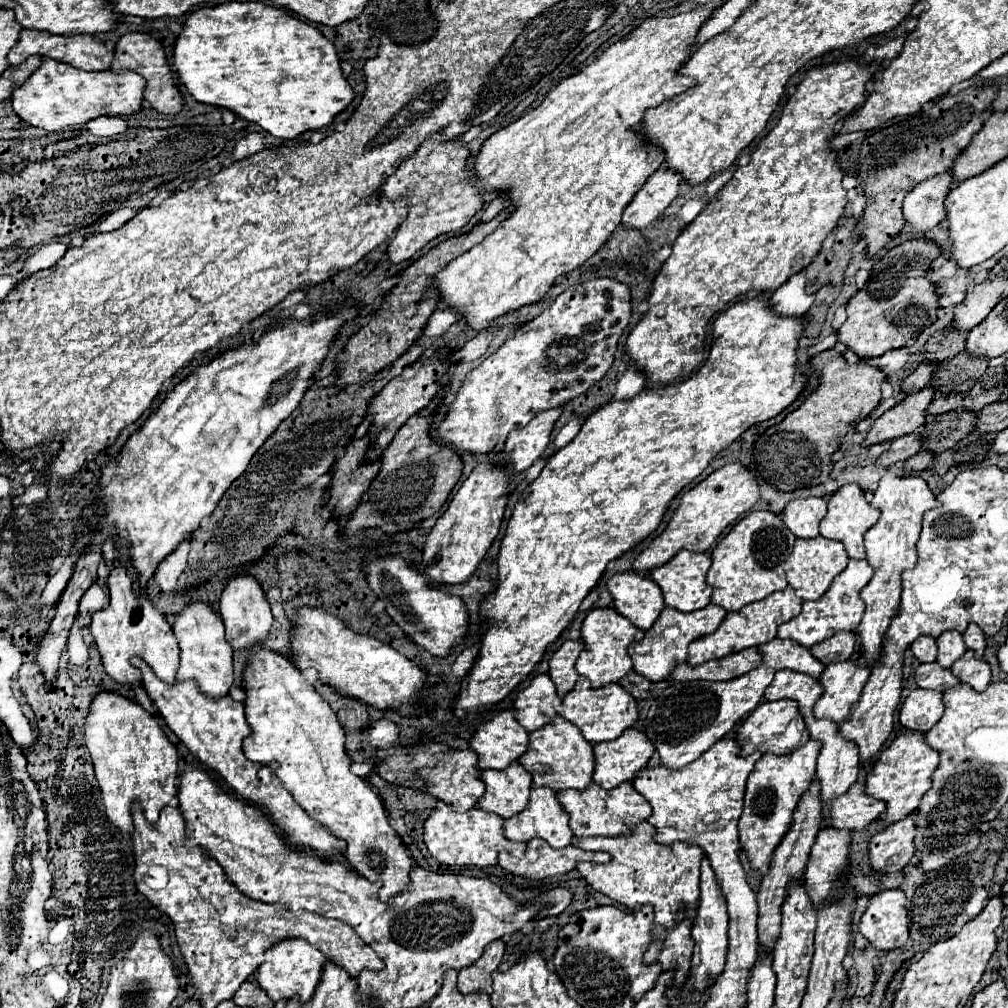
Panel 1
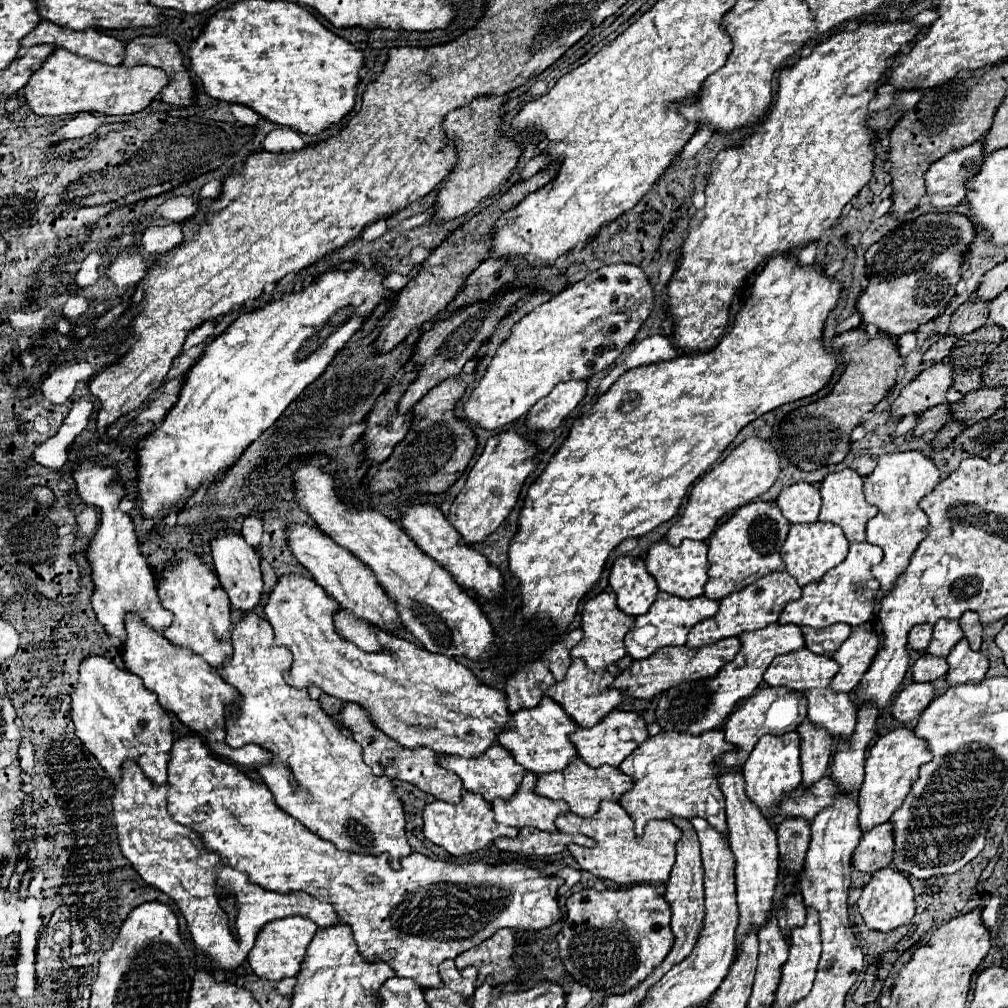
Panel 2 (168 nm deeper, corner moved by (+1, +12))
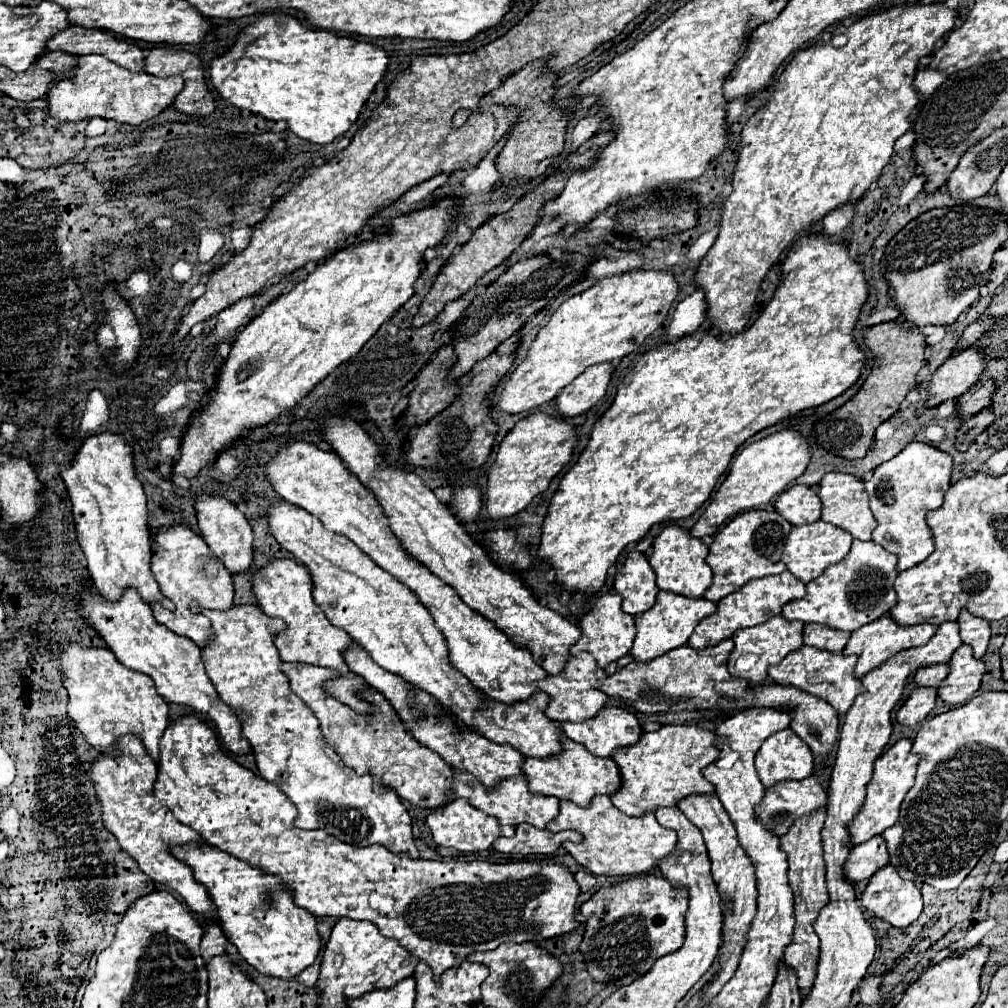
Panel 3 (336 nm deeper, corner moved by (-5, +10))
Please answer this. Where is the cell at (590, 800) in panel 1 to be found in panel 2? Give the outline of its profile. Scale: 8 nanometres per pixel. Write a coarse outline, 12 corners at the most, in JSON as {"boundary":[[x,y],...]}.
{"boundary":[[581,758],[537,776],[539,796],[565,800],[583,818],[619,800],[633,780]]}

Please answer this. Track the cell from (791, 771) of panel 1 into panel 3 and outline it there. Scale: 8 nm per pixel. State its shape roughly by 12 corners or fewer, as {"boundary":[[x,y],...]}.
{"boundary":[[791,728],[755,756],[765,788],[813,774],[811,750]]}

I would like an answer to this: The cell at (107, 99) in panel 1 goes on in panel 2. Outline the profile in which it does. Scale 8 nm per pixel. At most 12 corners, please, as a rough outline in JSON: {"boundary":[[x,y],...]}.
{"boundary":[[65,48],[27,86],[45,118],[135,114],[169,84],[151,66],[107,66]]}

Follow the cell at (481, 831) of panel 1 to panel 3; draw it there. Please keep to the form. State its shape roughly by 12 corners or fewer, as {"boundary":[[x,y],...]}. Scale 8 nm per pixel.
{"boundary":[[465,798],[427,816],[435,844],[487,850],[499,820]]}

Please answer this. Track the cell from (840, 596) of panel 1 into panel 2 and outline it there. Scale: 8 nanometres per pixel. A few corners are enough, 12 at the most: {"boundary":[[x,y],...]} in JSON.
{"boundary":[[883,550],[849,556],[785,606],[781,624],[825,628],[871,620]]}

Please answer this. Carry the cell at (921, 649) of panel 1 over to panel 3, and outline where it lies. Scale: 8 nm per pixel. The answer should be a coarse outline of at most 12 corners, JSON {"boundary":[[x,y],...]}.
{"boundary":[[889,616],[855,630],[855,678],[901,650],[923,646],[937,626],[899,626]]}

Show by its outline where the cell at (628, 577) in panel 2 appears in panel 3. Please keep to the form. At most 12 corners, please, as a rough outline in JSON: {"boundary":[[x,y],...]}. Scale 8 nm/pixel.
{"boundary":[[635,552],[615,576],[623,612],[647,612],[659,594],[649,560]]}

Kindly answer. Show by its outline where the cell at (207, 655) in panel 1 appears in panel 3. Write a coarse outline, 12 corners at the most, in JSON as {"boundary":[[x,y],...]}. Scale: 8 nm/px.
{"boundary":[[185,526],[157,532],[151,570],[175,612],[157,622],[199,648],[211,622],[191,612],[229,610],[233,580]]}

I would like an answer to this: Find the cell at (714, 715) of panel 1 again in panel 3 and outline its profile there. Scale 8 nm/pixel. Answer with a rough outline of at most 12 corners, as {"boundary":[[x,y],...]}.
{"boundary":[[773,616],[737,630],[731,676],[763,684],[803,646],[803,622]]}

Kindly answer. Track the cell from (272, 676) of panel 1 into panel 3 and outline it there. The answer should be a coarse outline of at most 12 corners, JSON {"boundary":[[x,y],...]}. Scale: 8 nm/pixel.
{"boundary":[[259,606],[199,610],[219,698],[297,828],[419,858],[393,788],[291,692]]}

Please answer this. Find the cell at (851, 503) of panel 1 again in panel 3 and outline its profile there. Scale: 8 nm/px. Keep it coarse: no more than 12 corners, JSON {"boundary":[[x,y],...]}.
{"boundary":[[829,472],[819,482],[821,520],[871,540],[877,522],[863,480]]}

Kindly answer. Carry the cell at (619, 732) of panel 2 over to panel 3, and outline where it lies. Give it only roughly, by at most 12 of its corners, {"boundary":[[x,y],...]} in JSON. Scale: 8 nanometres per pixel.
{"boundary":[[607,706],[561,730],[599,758],[643,736],[637,716]]}

